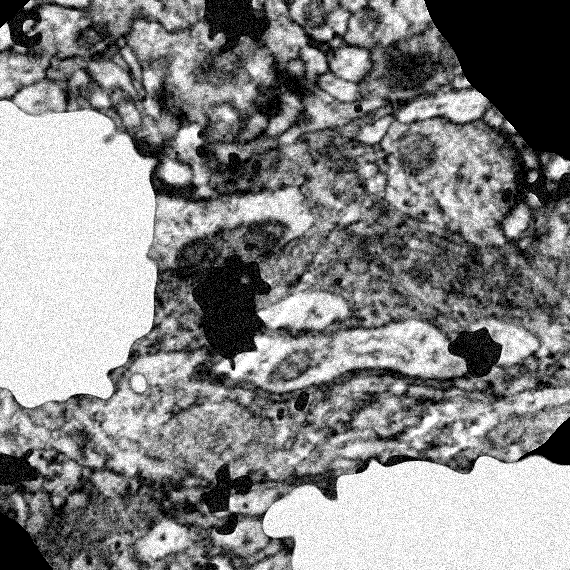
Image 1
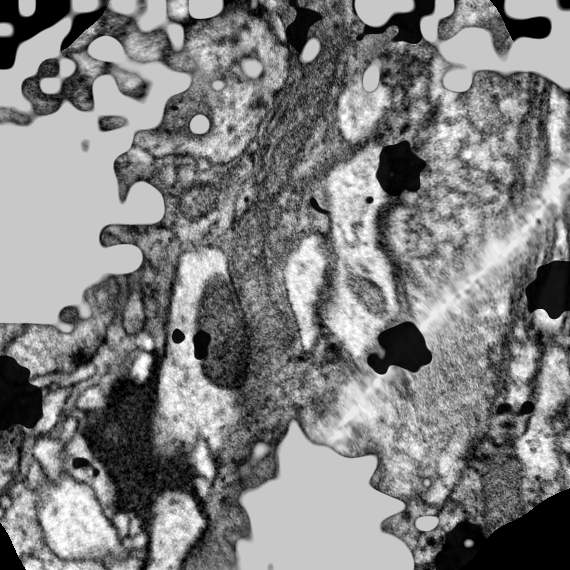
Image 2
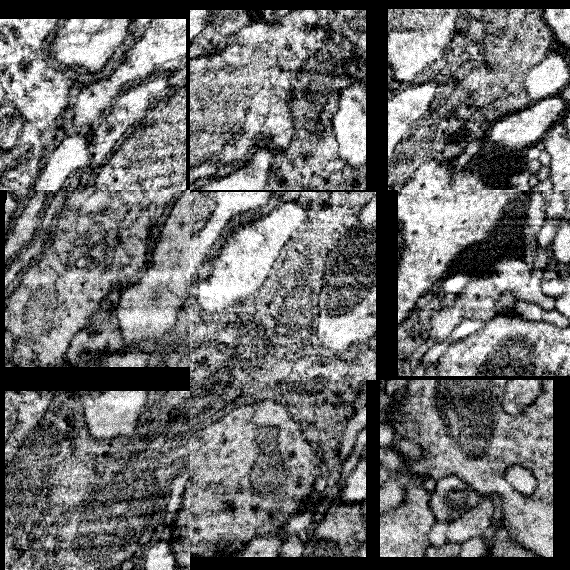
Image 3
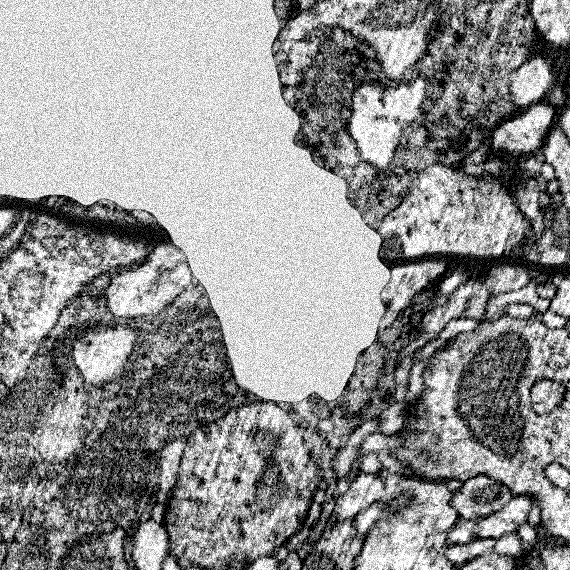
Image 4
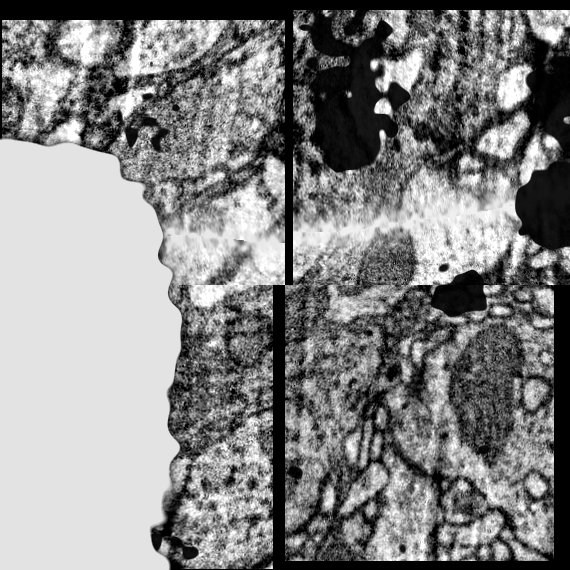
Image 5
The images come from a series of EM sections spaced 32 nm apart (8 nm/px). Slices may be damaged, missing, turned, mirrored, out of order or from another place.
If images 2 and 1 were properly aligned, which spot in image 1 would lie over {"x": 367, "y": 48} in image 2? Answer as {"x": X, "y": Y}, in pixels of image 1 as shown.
{"x": 552, "y": 336}

